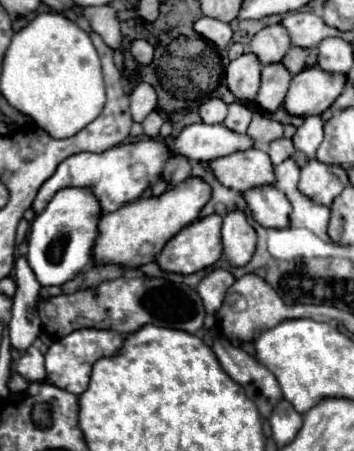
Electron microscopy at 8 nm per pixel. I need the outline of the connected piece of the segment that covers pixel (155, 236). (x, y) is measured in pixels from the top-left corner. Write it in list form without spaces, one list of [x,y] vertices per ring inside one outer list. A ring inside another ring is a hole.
[[[187,178],[185,182],[165,190],[157,198],[137,198],[123,204],[119,210],[101,216],[99,238],[95,242],[95,262],[117,262],[129,268],[141,266],[143,262],[155,260],[167,240],[171,240],[183,226],[197,220],[201,208],[211,198],[211,186],[201,178]]]

